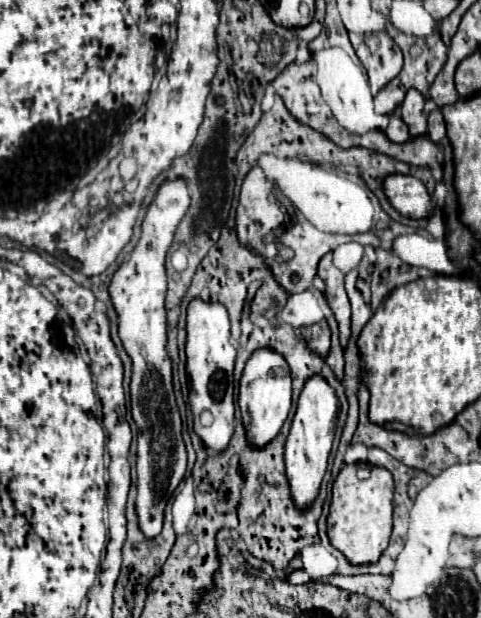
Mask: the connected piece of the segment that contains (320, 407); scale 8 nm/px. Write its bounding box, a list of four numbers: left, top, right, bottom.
[285,376,339,510]

